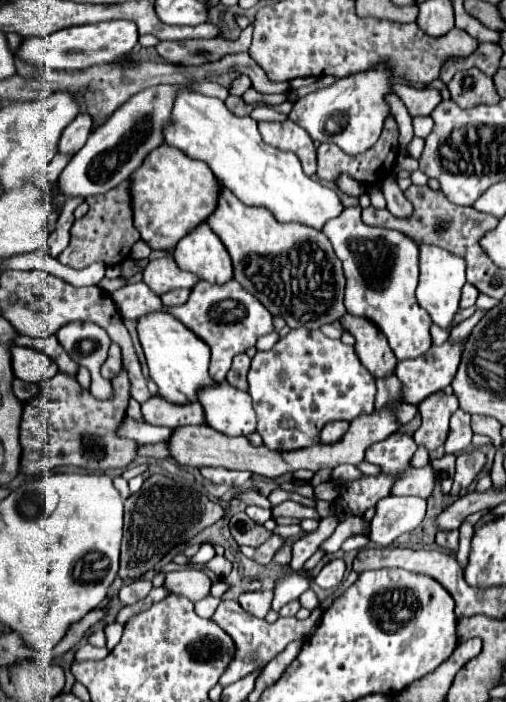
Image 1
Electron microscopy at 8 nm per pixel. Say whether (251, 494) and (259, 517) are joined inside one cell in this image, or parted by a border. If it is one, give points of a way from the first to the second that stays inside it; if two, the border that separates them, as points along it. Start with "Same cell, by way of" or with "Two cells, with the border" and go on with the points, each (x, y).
Two cells, with the border (247, 506), (257, 505), (258, 507), (263, 507), (264, 509), (271, 510)

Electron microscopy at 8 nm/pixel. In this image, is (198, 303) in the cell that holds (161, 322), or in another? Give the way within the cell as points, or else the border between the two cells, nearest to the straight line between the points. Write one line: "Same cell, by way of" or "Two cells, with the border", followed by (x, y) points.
Two cells, with the border (167, 310), (167, 312), (172, 313), (176, 319), (184, 323), (190, 331), (193, 331), (208, 345), (211, 353), (209, 374), (215, 382)

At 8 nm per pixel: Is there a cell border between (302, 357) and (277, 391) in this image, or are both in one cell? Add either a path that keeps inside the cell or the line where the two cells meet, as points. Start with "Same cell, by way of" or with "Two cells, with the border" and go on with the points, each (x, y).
Same cell, by way of (290, 372)

